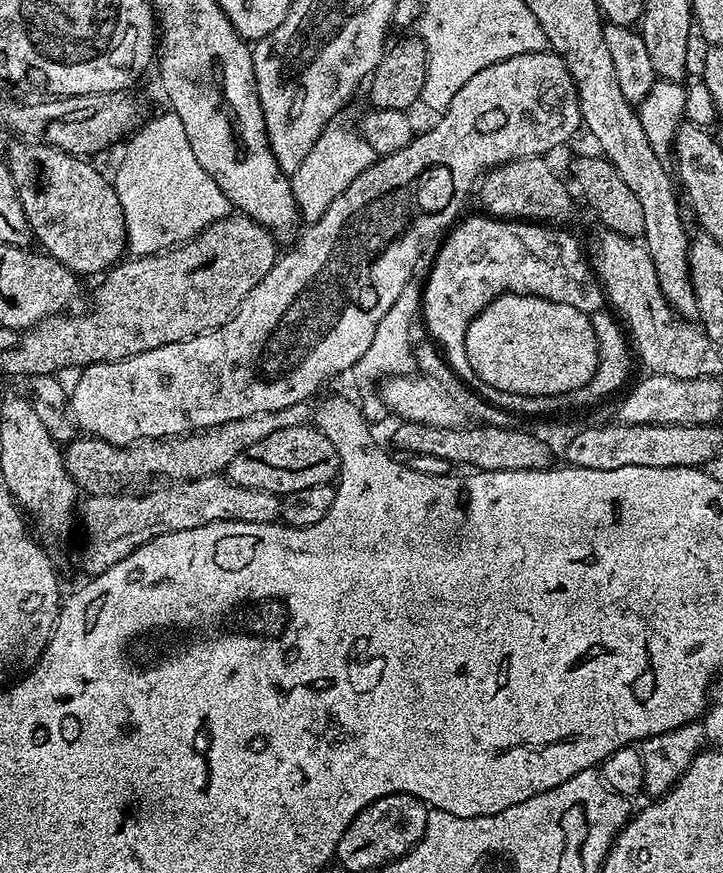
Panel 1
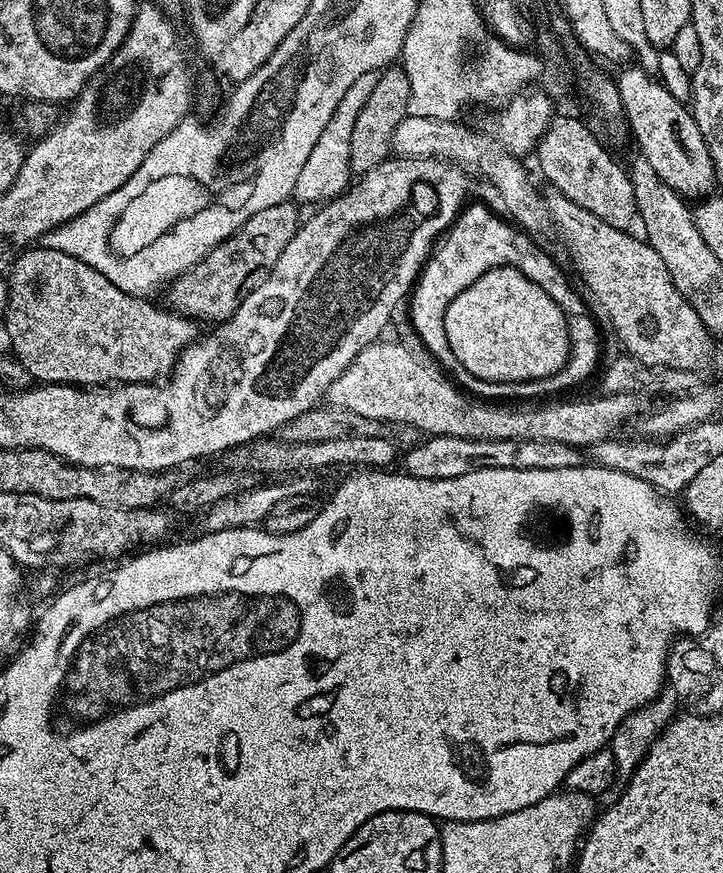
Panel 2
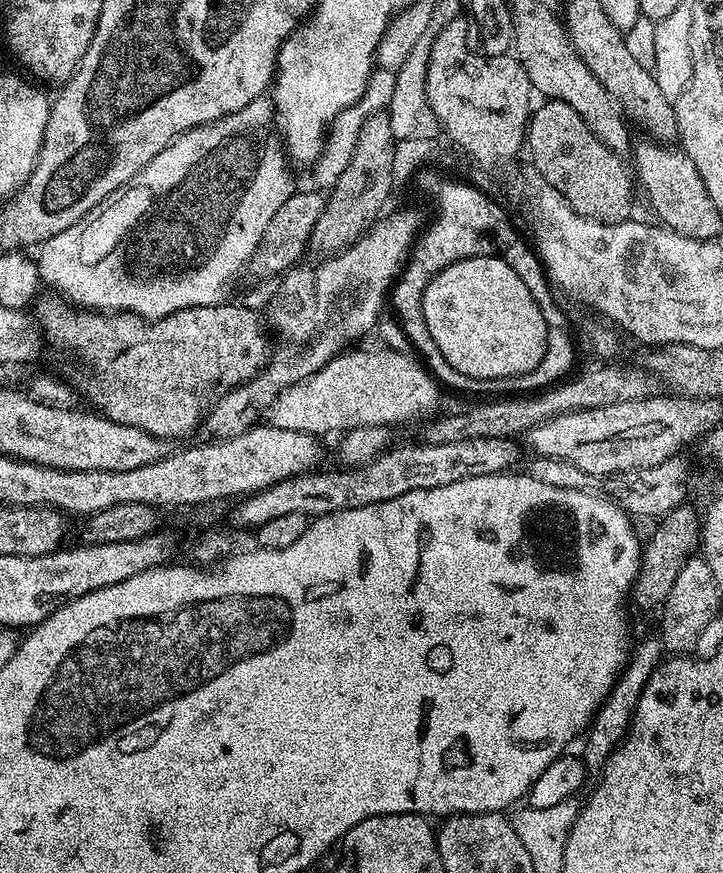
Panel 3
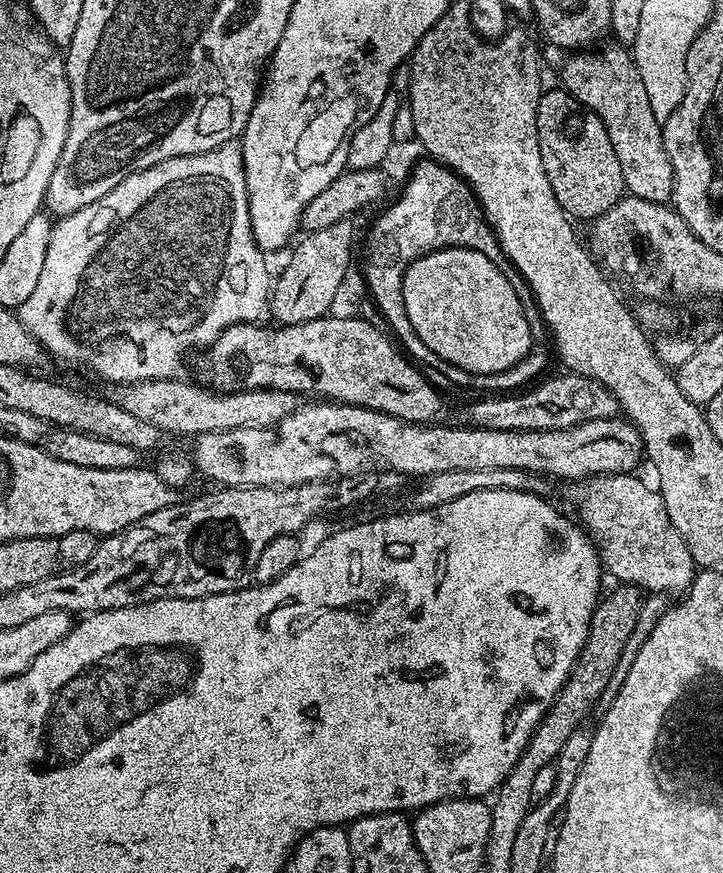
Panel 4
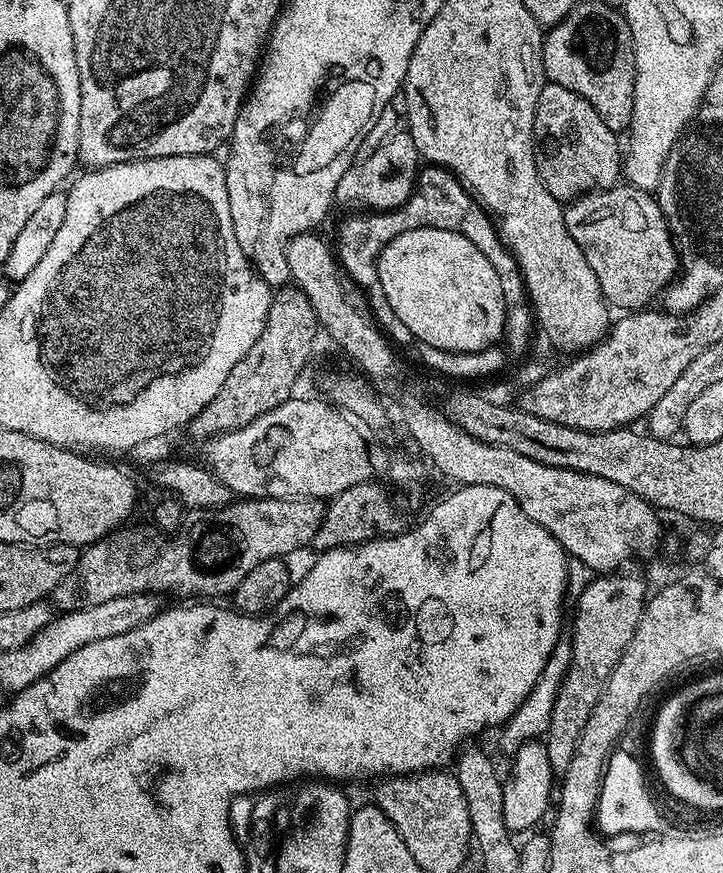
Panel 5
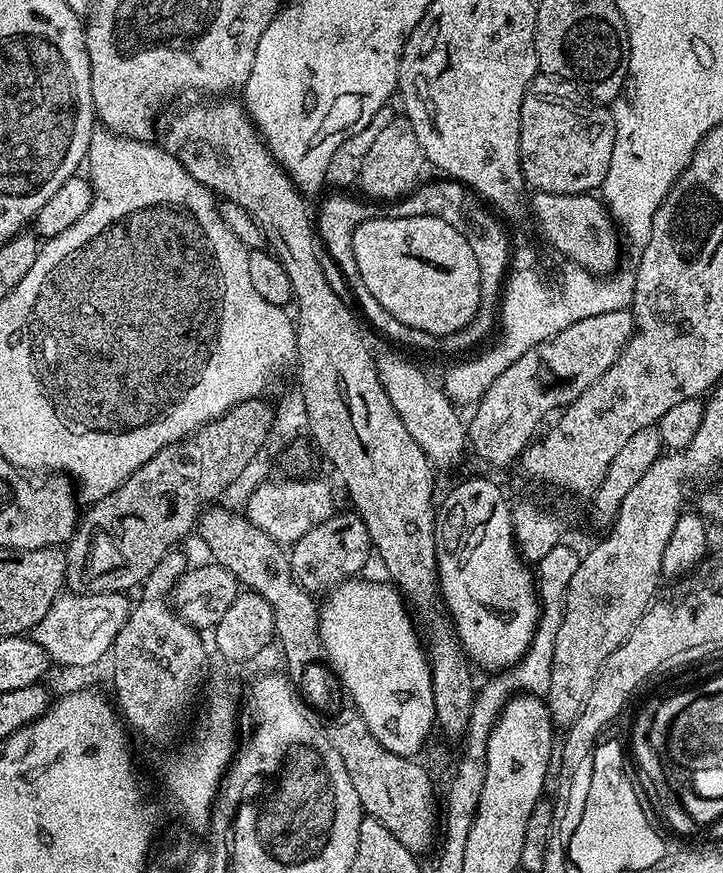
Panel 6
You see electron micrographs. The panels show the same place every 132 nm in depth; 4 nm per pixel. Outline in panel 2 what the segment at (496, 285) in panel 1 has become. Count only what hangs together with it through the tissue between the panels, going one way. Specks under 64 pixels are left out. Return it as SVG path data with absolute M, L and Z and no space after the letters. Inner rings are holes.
M469 203L453 220L448 231L441 235L438 243L432 248L411 292L412 328L416 331L417 338L424 343L423 351L465 392L488 402L532 402L535 401L532 400L535 396L552 398L557 394L567 393L564 392L567 388L578 387L583 380L591 378L596 367L601 367L602 344L592 344L592 340L576 340L576 356L568 356L566 366L562 366L558 374L541 380L509 384L474 378L474 374L470 374L470 370L463 368L458 358L454 358L454 350L450 350L450 342L446 340L444 325L444 315L450 302L458 298L458 294L462 294L462 290L466 290L466 286L474 283L483 272L488 272L492 268L510 267L522 271L524 248L532 248L537 243L528 232L509 222L503 215L495 216L488 208L483 208L480 204L471 204Z

